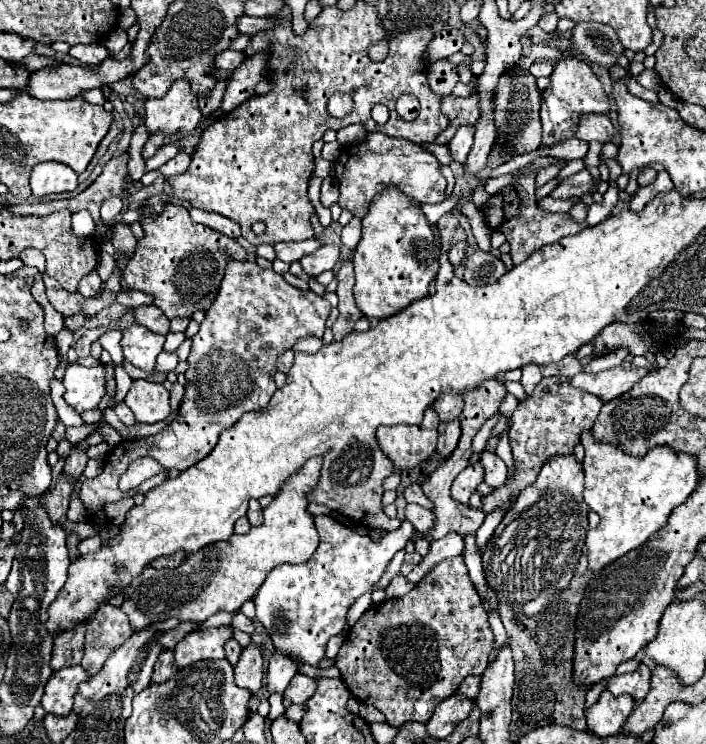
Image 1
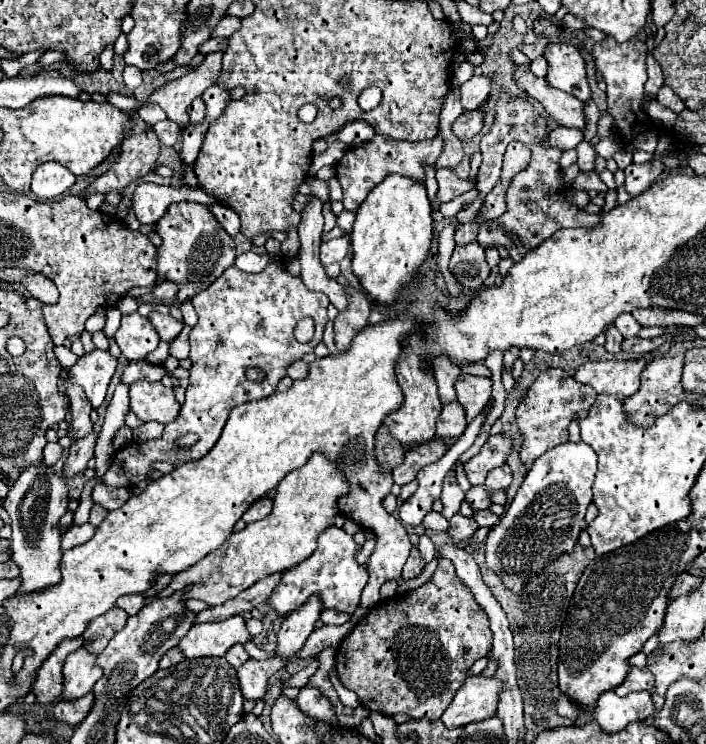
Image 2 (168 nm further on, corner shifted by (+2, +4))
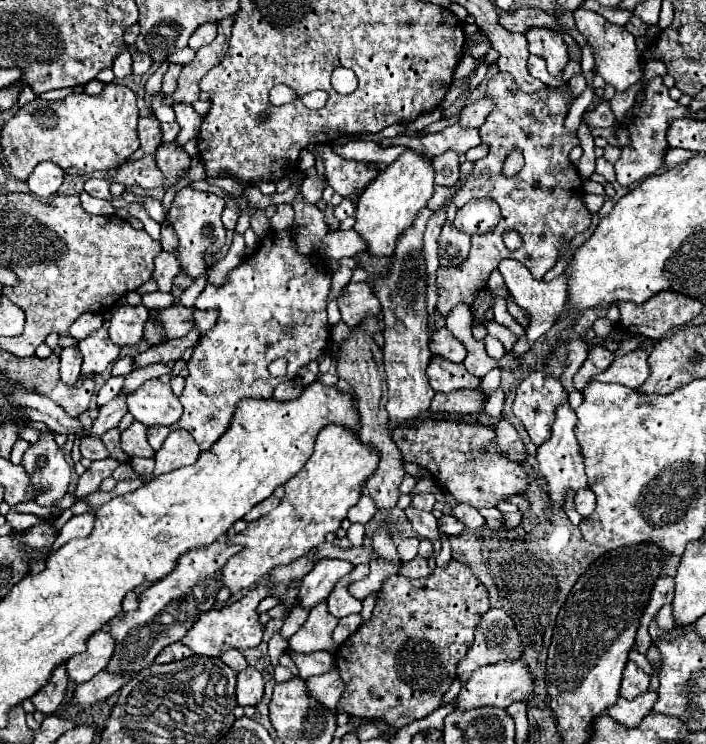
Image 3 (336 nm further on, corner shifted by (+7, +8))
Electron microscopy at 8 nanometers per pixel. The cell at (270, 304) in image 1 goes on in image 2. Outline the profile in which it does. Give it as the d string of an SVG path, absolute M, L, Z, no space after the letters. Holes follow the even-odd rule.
M282 260L270 262L260 274L248 274L230 266L216 282L198 292L190 302L200 320L190 332L190 386L186 388L186 402L182 404L180 416L176 422L164 426L160 438L132 442L120 448L102 478L108 486L128 488L146 480L152 470L150 464L156 460L168 460L178 466L188 460L200 460L206 452L210 452L220 438L230 410L248 400L256 400L254 386L260 394L258 398L274 394L278 382L286 376L286 368L314 352L314 348L322 342L324 326L328 324L326 308L330 304L326 294L308 290L300 276L292 276ZM306 316L316 322L316 334L312 342L300 344L294 338L294 328L298 320ZM252 366L266 372L264 382L258 384L246 380L246 370ZM188 432L198 434L200 440L192 446L192 450L180 450L176 446L176 438Z

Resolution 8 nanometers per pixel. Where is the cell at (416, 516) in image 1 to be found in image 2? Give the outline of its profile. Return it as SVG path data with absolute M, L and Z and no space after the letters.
M430 512L430 514L426 514L426 518L424 518L424 524L422 524L422 526L424 526L424 528L428 528L428 530L442 532L442 530L448 530L450 522L448 522L442 514L438 514L438 512Z

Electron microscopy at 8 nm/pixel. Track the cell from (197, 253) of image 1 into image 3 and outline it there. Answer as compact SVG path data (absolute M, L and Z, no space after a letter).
M183 188L175 194L175 200L171 202L171 208L167 212L167 218L179 238L179 246L173 252L175 258L181 264L181 272L187 274L191 280L197 280L203 276L209 268L207 258L213 258L225 244L225 226L221 222L221 212L225 208L225 200L209 194L199 192L193 188Z

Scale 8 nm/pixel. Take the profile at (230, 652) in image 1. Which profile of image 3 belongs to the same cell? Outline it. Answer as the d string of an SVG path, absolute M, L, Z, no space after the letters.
M231 648L231 650L227 650L223 656L221 656L221 660L229 666L229 668L233 668L233 672L237 674L237 672L241 672L245 666L247 666L247 660L245 660L245 656L237 650L237 648Z

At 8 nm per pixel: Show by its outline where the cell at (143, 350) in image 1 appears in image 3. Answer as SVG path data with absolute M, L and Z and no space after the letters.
M115 306L111 308L109 338L117 346L135 346L143 340L143 330L149 320L149 310L139 306Z

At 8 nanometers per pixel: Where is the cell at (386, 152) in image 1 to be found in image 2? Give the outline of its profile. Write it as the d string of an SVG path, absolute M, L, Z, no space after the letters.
M374 136L370 142L366 142L364 146L358 148L348 148L344 158L336 164L336 178L342 184L344 190L344 208L346 210L358 210L360 204L364 202L364 198L368 196L368 192L380 184L388 174L402 174L408 178L414 178L418 182L424 182L424 170L422 170L422 162L434 166L438 156L442 154L442 138L430 138L430 140L422 140L422 142L398 142L386 136Z

